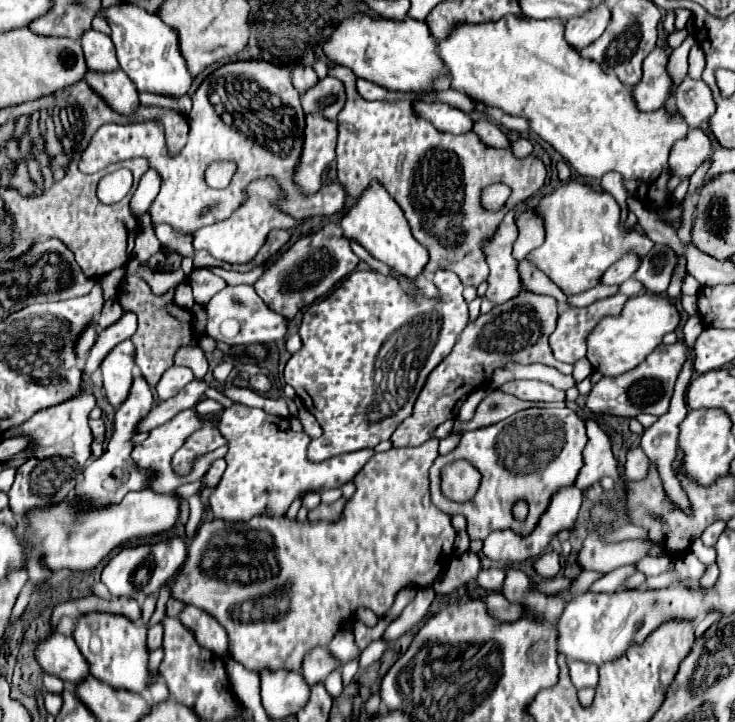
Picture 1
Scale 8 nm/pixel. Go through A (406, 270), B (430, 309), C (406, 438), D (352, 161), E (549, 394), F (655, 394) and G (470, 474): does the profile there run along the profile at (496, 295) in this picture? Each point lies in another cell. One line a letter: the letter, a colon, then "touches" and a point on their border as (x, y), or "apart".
A: apart
B: apart
C: touches (512, 299)
D: touches (489, 238)
E: apart
F: apart
G: apart

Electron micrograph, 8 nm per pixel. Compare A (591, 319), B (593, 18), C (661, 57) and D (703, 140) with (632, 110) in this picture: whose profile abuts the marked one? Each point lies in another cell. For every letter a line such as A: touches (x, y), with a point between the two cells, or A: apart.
A: apart
B: touches (567, 42)
C: touches (638, 105)
D: touches (671, 150)

